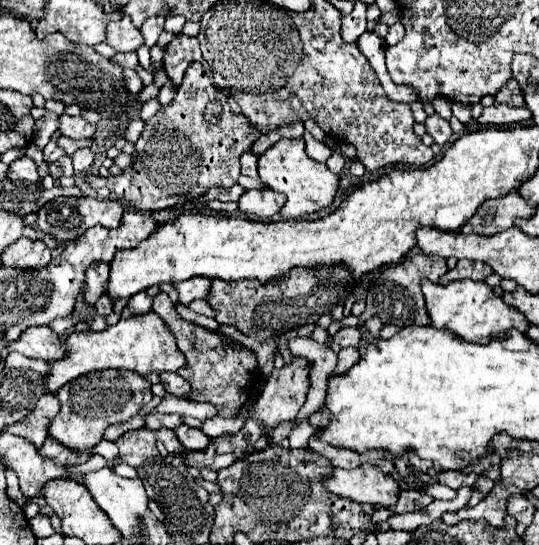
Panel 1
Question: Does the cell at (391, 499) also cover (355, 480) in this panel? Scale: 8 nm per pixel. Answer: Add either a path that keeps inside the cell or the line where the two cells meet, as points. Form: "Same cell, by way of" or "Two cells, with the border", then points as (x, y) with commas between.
Same cell, by way of (371, 492)

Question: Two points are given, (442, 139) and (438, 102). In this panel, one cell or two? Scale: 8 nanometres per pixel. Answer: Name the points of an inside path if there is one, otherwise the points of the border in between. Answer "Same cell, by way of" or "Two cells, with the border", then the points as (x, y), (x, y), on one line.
Two cells, with the border (436, 113), (438, 113), (440, 117), (446, 119), (446, 121), (449, 121)

